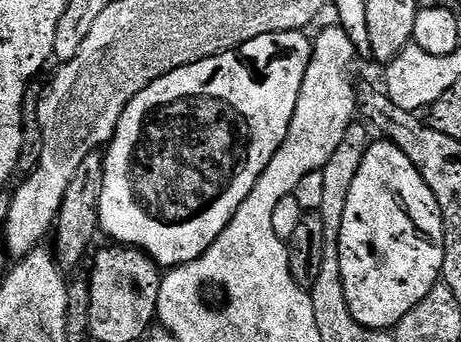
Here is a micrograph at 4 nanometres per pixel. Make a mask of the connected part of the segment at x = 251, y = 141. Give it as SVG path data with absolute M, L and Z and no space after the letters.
M294 29L269 35L257 35L240 49L222 53L209 59L195 61L191 65L181 67L177 71L169 71L161 79L149 83L145 91L141 91L125 107L121 119L115 128L111 144L106 146L103 162L105 163L105 187L101 191L101 207L99 208L99 228L104 234L112 237L112 242L120 246L131 246L139 249L156 262L160 267L174 267L196 261L207 248L225 231L225 227L233 219L233 215L245 203L249 191L257 183L257 179L269 167L273 155L281 147L285 135L289 131L289 123L293 119L293 111L297 107L297 99L301 95L301 87L305 83L305 71L309 67L311 47L313 44L306 32Z

